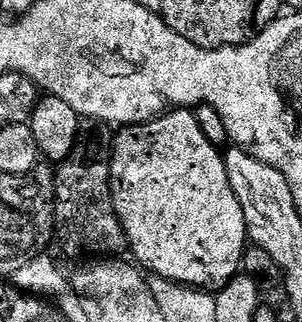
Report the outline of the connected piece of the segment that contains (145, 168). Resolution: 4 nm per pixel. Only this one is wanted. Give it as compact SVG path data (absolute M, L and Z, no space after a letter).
M171 110L154 117L153 120L147 120L144 124L131 124L123 127L119 132L122 133L119 136L117 133L112 140L110 192L114 195L114 209L122 223L129 251L131 253L134 251L135 258L133 257L133 259L147 273L162 276L165 280L171 280L177 284L184 284L188 288L201 288L203 290L223 288L234 276L239 275L242 267L242 255L248 246L248 237L246 223L244 222L244 210L240 210L240 198L236 198L236 194L232 190L232 182L228 178L226 161L219 145L208 142L208 138L204 138L204 134L200 130L200 122L196 122L193 111L190 110Z

